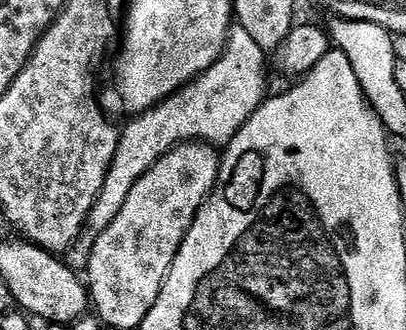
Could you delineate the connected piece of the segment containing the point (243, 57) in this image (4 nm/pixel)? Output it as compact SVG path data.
M238 28L232 29L223 54L204 74L198 74L192 82L188 82L178 92L170 94L164 102L145 111L144 114L132 117L130 119L132 122L127 127L125 125L122 127L117 144L117 156L113 156L113 164L105 176L105 184L87 217L87 225L83 227L83 233L79 235L75 245L65 255L65 261L72 270L86 271L97 236L101 236L101 232L105 232L105 228L109 228L109 224L113 224L117 212L121 212L121 204L125 204L125 199L129 197L133 184L137 184L137 180L141 180L141 176L145 176L145 172L149 172L149 168L153 168L153 164L157 164L157 160L161 160L161 156L165 156L174 146L179 146L182 142L205 142L208 146L223 148L233 140L233 136L237 136L237 132L241 132L241 128L249 120L249 116L253 116L253 112L257 112L257 108L263 105L269 94L267 91L267 62L263 58L266 57L261 44L257 44L257 40L253 40L253 36L249 36L249 32Z

